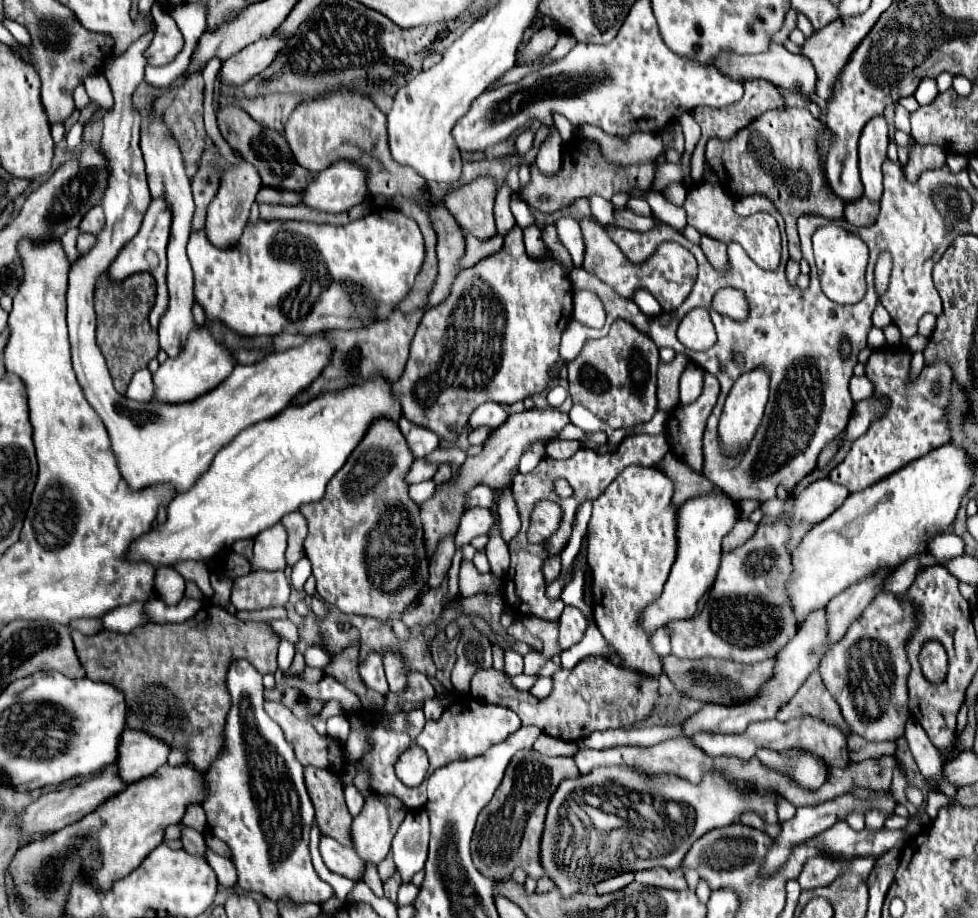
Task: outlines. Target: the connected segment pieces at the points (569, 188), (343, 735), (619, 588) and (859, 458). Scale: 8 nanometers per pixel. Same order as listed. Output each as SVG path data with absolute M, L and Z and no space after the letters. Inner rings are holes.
M574 138L564 146L562 170L556 176L544 176L544 174L540 174L540 170L536 166L530 166L532 180L518 194L522 200L530 202L530 206L540 210L542 214L552 214L560 208L570 206L576 198L588 198L592 194L598 194L598 196L610 200L616 192L630 192L632 188L648 190L652 186L654 172L656 172L654 164L636 164L636 166L628 166L628 168L612 166L604 160L604 156L600 154L596 144L592 144L584 138Z
M334 716L334 718L328 718L328 734L330 734L330 738L334 738L334 740L338 740L338 742L346 742L346 738L348 738L348 732L350 732L350 724L348 724L348 720L344 718L344 716Z
M630 466L592 502L594 512L588 524L590 534L588 564L592 568L592 612L598 630L602 632L606 642L612 644L616 652L622 656L624 666L652 678L660 676L662 662L650 644L650 634L640 626L640 616L648 604L660 598L666 578L670 574L670 566L674 564L676 558L678 506L672 504L672 494L674 484L666 474L662 474L662 470Z
M884 346L874 350L866 362L864 376L874 384L874 398L886 398L888 408L882 412L878 420L870 424L870 428L854 440L846 458L830 472L830 478L838 484L844 484L850 492L864 490L874 482L890 476L902 466L922 458L930 450L944 446L950 442L950 424L948 424L948 406L950 406L950 386L952 386L952 370L946 362L934 360L926 362L920 376L916 380L910 378L910 360L912 354L902 346ZM940 380L942 394L934 396L932 384Z

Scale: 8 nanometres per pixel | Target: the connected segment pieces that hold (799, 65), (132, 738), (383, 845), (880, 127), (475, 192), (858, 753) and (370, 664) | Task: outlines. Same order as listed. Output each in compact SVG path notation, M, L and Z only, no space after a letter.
M772 42L764 54L718 54L718 58L714 58L714 66L722 74L726 74L728 78L732 78L732 80L736 80L740 84L746 82L746 80L764 78L764 80L772 82L774 86L780 86L780 88L786 88L786 90L792 90L792 88L800 86L800 96L810 102L808 110L812 112L814 118L820 116L818 104L810 100L810 96L814 94L814 84L816 84L816 70L814 70L814 66L810 64L808 58L802 58L800 54L790 54L784 46L780 46L776 42Z
M126 730L120 742L118 770L126 784L132 784L144 776L154 774L160 766L168 762L170 746L160 738L154 738L140 730Z
M372 794L352 822L352 842L364 862L378 864L390 852L390 842L406 816L406 808L392 794Z
M884 116L872 118L860 136L860 176L864 196L880 202L882 198L882 162L886 160L888 126Z
M478 178L472 184L452 190L444 198L444 204L454 214L462 230L466 230L466 234L472 234L478 240L486 240L496 236L492 212L494 198L496 186L492 178Z
M852 734L848 738L848 752L852 762L862 762L868 758L878 758L882 754L894 754L896 752L896 742L866 742L860 736Z
M368 652L366 660L362 660L362 662L358 664L358 672L360 672L362 682L364 682L370 690L380 692L380 694L386 694L386 692L388 692L388 682L386 682L386 676L384 676L382 654L380 654L380 652Z

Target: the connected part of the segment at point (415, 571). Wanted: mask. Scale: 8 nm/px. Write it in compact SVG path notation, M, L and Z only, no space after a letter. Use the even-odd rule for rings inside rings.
M378 420L370 426L368 434L364 436L364 440L358 444L358 448L354 450L354 454L350 454L346 466L342 466L342 470L338 470L338 474L328 482L326 488L326 496L320 502L314 504L306 504L300 508L300 512L306 516L308 520L308 538L304 542L304 552L308 556L308 560L312 562L312 574L316 578L316 592L320 594L320 598L328 604L334 604L336 608L340 608L346 614L362 614L362 616L374 616L374 618L382 618L386 620L390 612L398 612L404 614L406 606L410 602L414 602L414 598L420 594L422 586L428 582L428 556L426 556L426 546L424 546L424 534L422 534L422 524L420 524L420 506L414 504L408 498L408 484L404 482L406 472L410 470L410 464L414 462L414 456L410 454L406 440L400 432L400 428L392 422L392 420Z

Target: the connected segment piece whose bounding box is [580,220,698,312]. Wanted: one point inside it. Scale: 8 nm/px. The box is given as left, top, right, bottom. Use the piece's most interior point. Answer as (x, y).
(669, 275)

